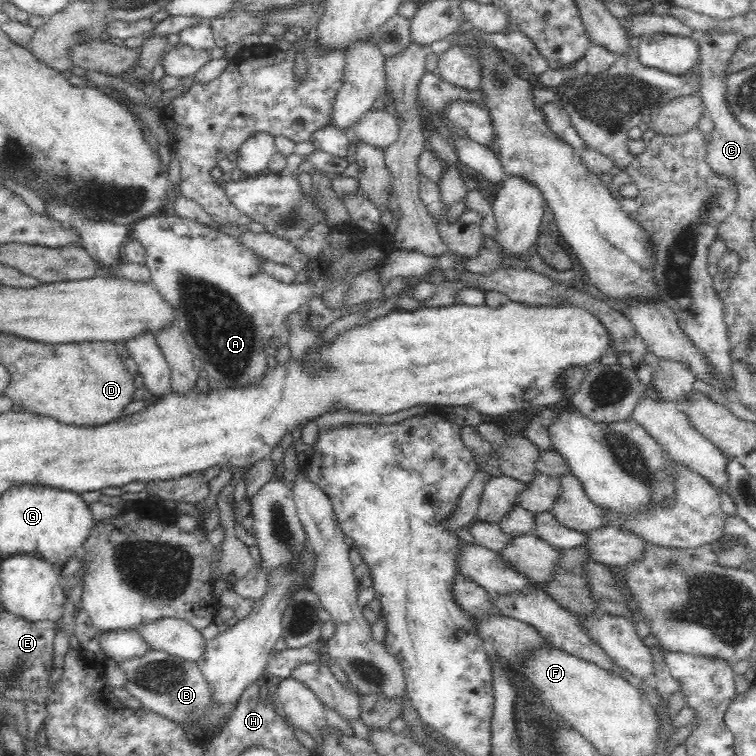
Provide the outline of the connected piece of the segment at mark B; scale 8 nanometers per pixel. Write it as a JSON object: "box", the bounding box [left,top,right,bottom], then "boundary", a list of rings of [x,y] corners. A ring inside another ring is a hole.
{"box":[116,649,238,734],"boundary":[[[148,649],[138,658],[128,658],[116,664],[126,677],[126,682],[121,687],[140,702],[143,710],[152,711],[173,720],[184,726],[189,734],[196,732],[204,734],[204,728],[210,728],[218,722],[223,725],[238,704],[234,702],[226,706],[217,706],[211,700],[210,687],[200,673],[196,661],[188,661],[164,651]]]}

